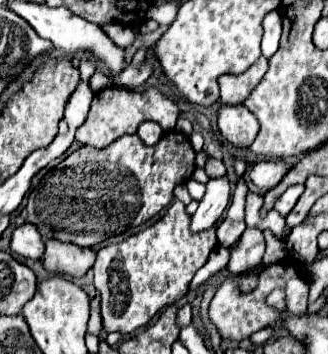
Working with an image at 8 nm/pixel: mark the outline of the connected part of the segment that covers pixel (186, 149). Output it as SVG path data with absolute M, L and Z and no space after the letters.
M165 132L155 146L145 146L139 136L125 136L103 150L81 146L61 164L51 168L39 186L29 194L27 206L21 210L25 222L37 226L43 238L71 242L83 248L93 248L103 240L123 234L129 228L141 226L151 220L159 210L173 202L173 188L191 178L195 170L195 150L183 132Z

